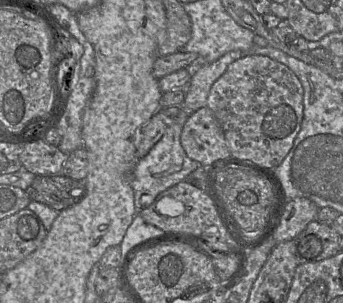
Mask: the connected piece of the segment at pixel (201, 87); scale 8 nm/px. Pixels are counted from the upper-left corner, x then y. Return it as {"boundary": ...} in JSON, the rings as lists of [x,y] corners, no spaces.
{"boundary":[[[231,51],[218,60],[200,67],[190,77],[181,110],[189,117],[193,112],[205,107],[212,84],[223,75],[232,62],[247,55],[248,51]]]}

